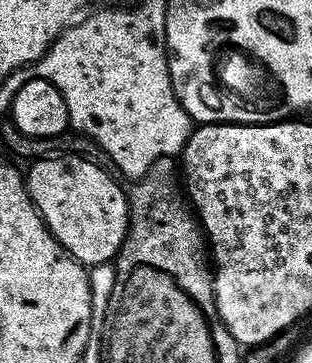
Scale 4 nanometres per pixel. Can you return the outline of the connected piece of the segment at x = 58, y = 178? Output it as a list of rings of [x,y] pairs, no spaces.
[[[50,154],[36,159],[30,165],[32,168],[25,172],[27,192],[45,226],[51,231],[53,238],[57,238],[59,245],[84,266],[110,264],[114,261],[127,233],[129,215],[128,193],[122,192],[118,182],[105,169],[98,168],[93,161],[95,160],[82,155]]]

